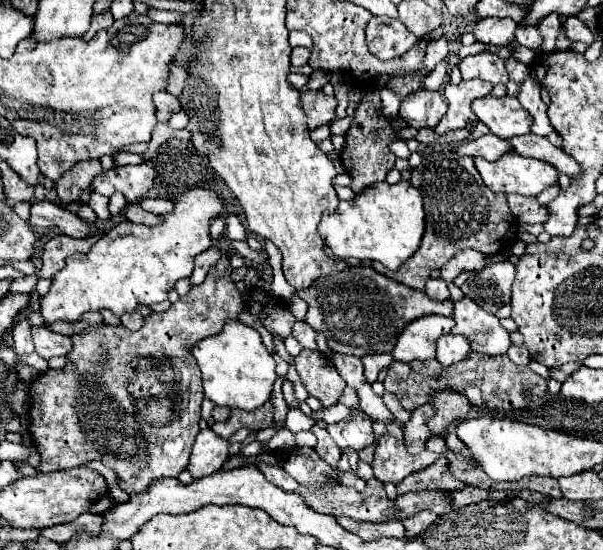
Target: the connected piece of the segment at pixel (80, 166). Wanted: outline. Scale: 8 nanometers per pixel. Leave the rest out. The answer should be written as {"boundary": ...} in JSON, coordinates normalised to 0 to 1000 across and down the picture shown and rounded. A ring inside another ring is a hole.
{"boundary":[[[164,289],[124,296],[95,333],[91,347],[104,369],[128,369],[138,347],[151,347],[151,329],[171,311]]]}

